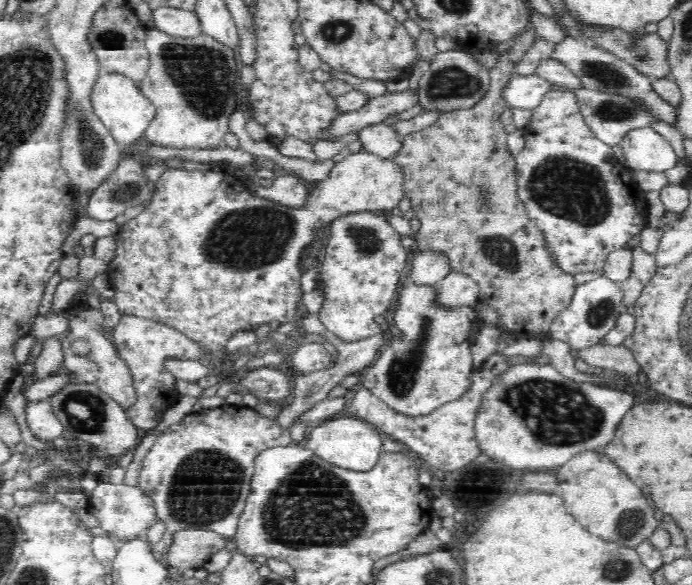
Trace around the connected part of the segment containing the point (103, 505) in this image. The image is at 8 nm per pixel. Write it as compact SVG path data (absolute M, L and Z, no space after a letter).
M103 476L89 495L88 508L99 520L101 530L113 536L116 541L145 534L147 528L157 519L154 499L142 487L129 486L125 483L114 485Z

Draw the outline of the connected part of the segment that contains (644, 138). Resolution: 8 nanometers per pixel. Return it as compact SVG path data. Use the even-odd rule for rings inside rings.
M649 126L629 130L619 144L626 168L664 172L676 163L674 149Z

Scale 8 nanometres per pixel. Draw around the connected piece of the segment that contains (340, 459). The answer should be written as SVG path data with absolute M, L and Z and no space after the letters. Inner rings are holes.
M334 416L307 430L303 445L326 462L343 469L365 471L374 466L381 451L382 438L368 422L352 416Z

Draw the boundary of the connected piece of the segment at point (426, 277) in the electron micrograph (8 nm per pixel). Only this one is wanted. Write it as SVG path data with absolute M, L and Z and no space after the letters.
M434 247L412 250L410 278L420 283L440 283L451 269L448 253Z

